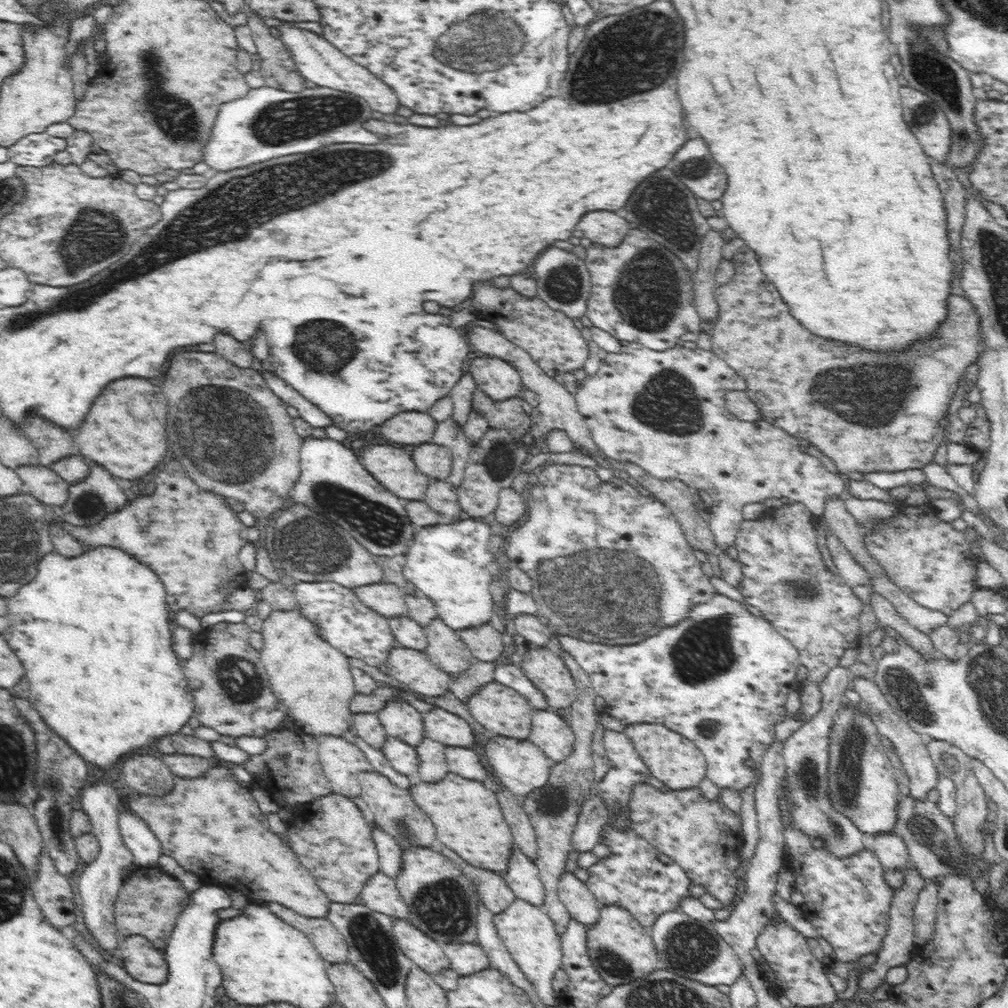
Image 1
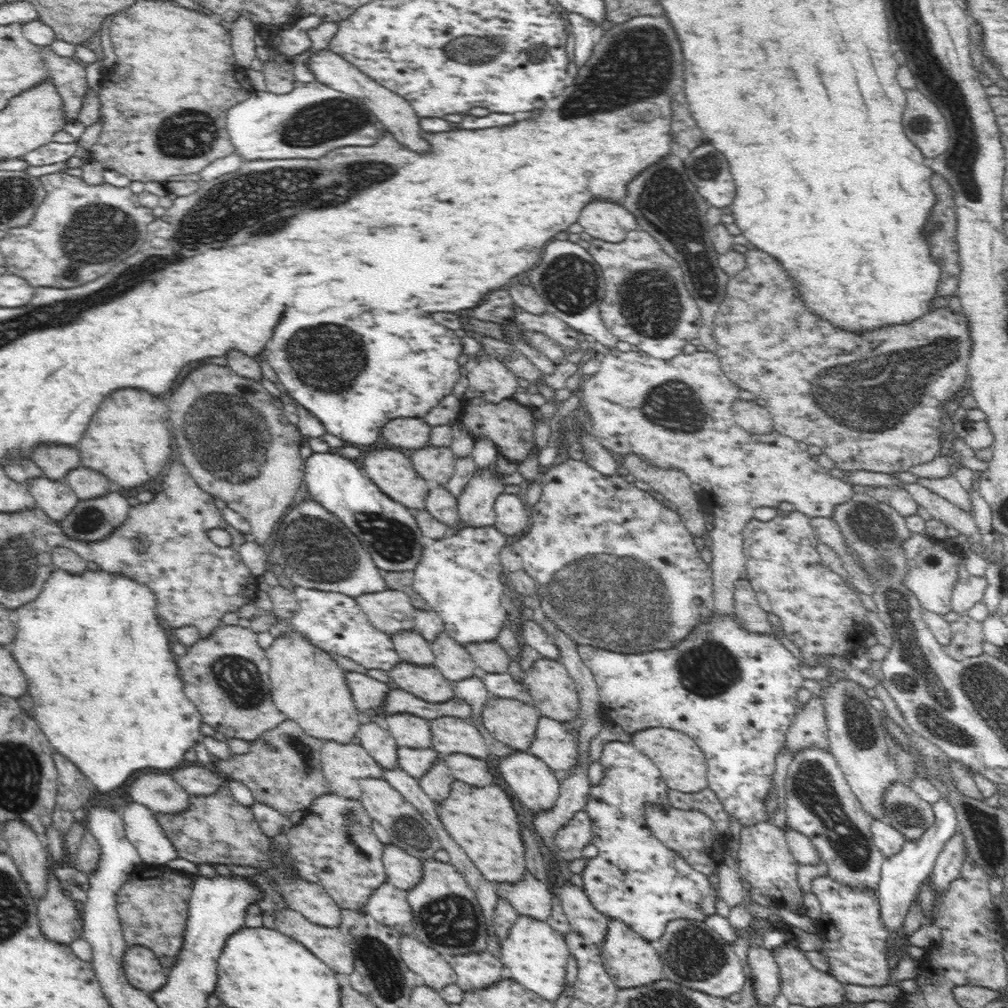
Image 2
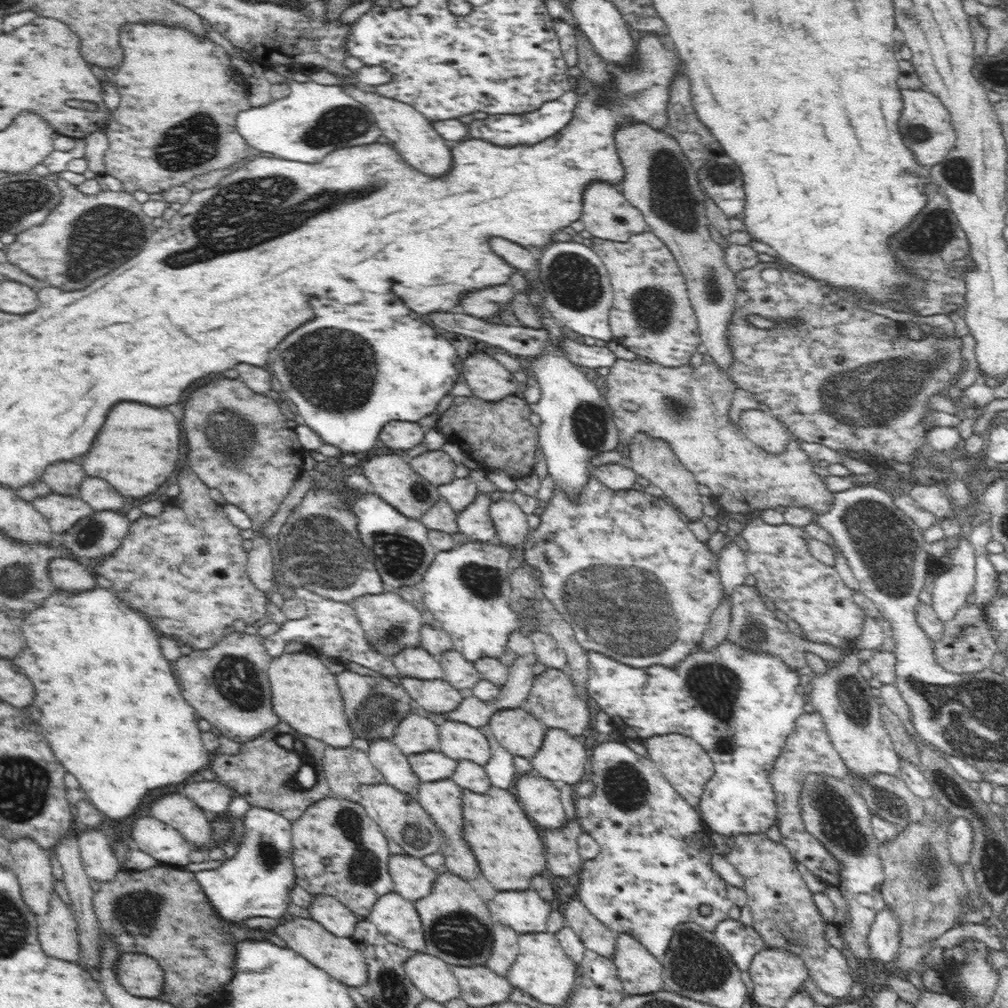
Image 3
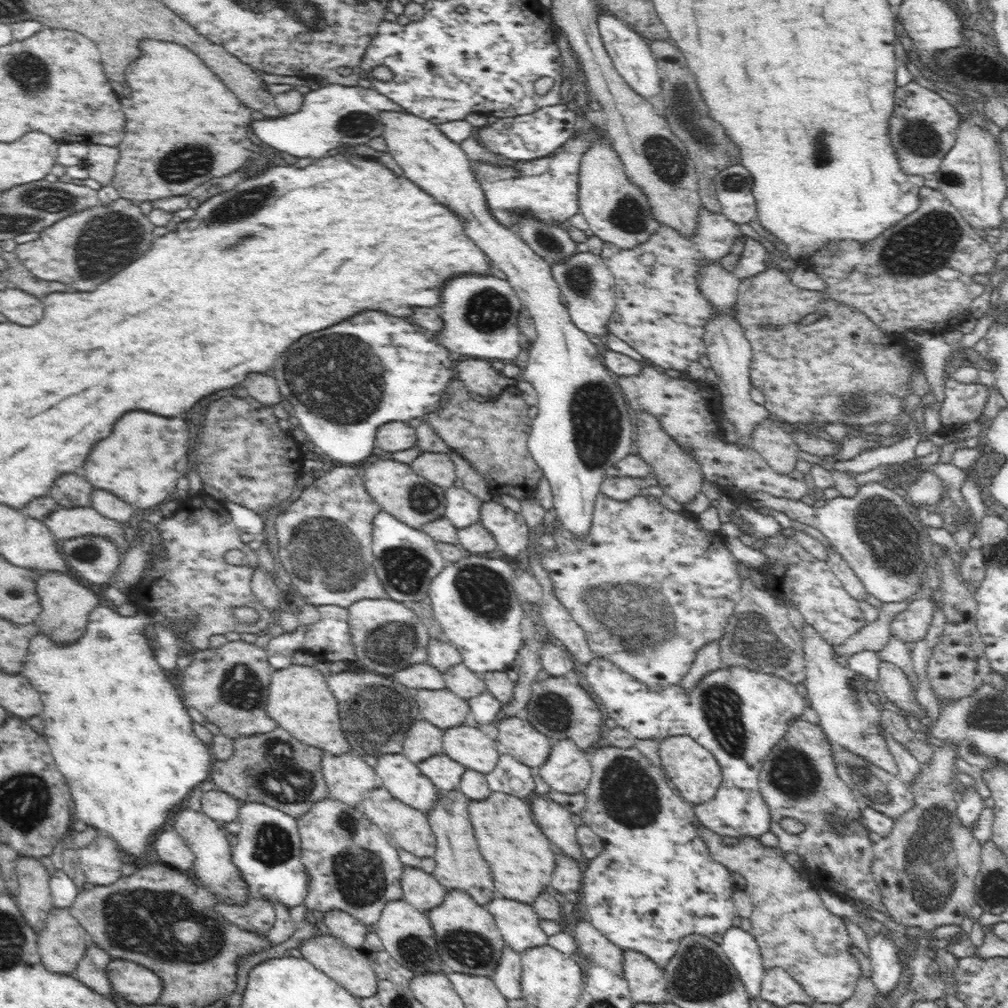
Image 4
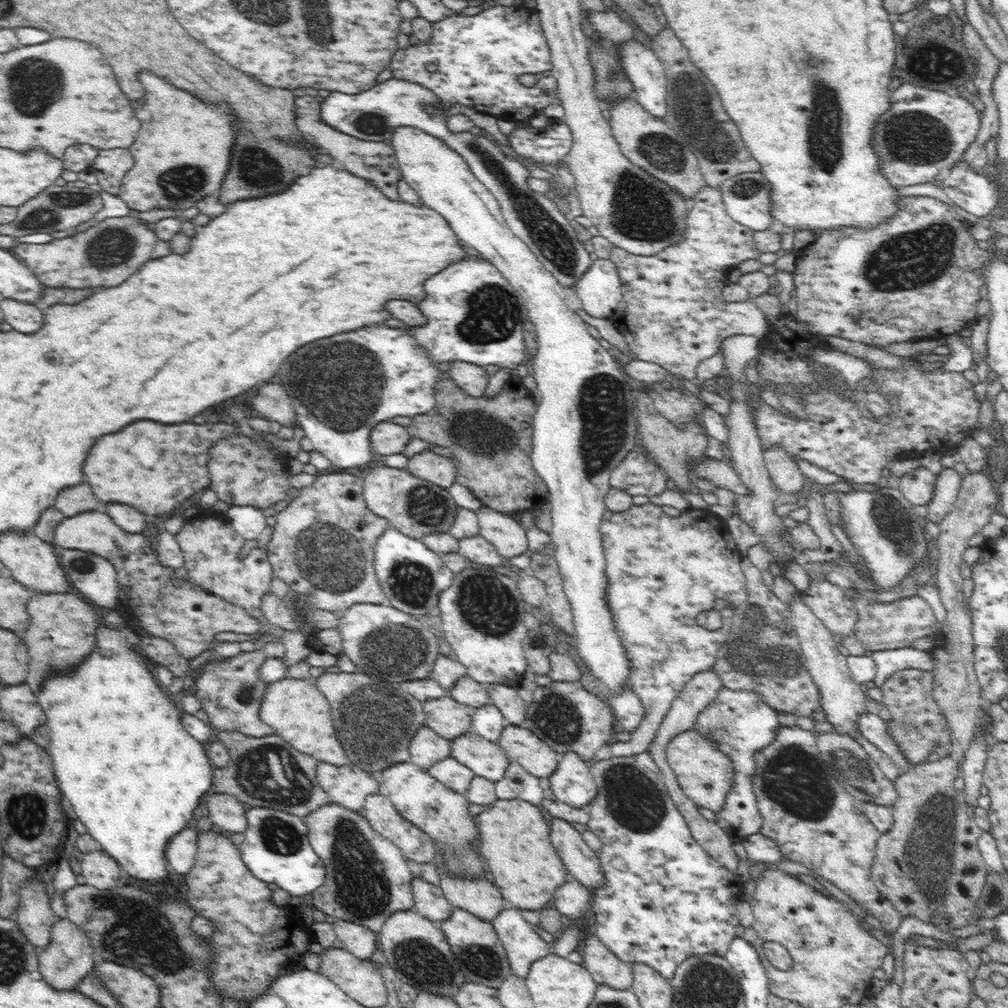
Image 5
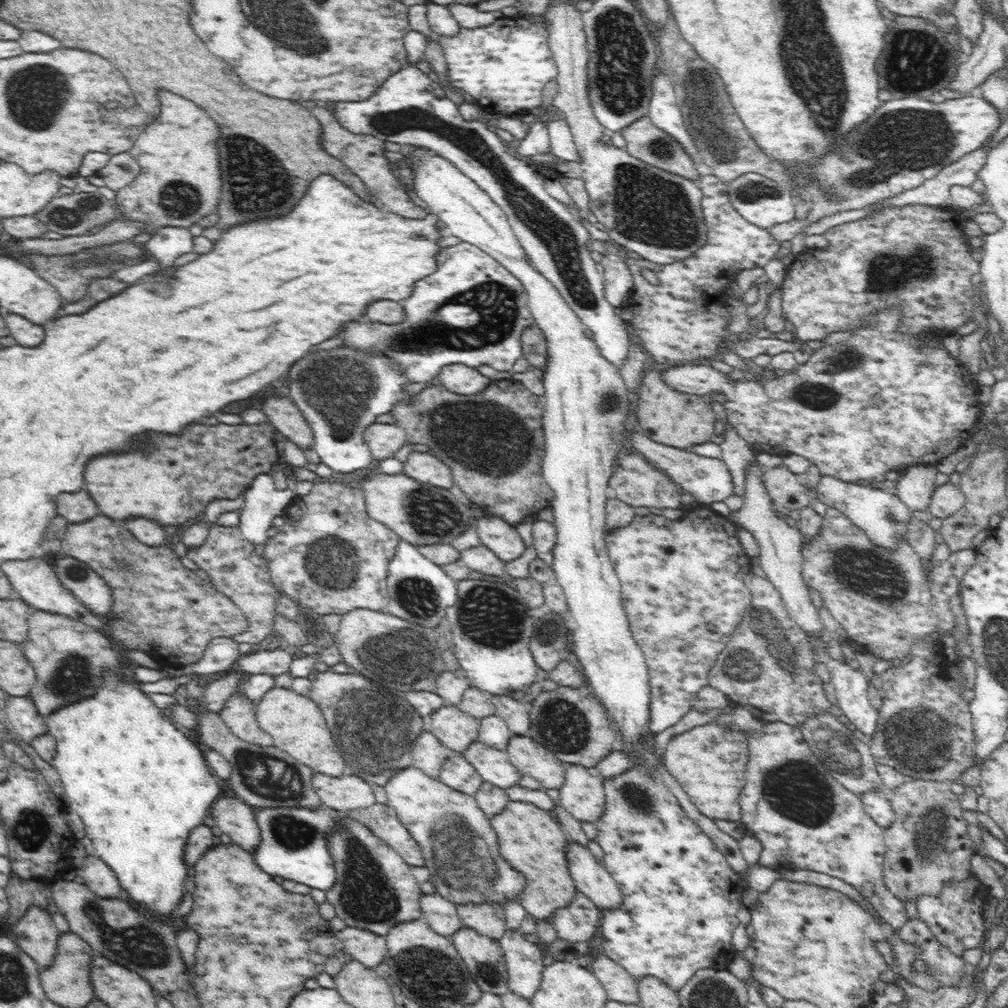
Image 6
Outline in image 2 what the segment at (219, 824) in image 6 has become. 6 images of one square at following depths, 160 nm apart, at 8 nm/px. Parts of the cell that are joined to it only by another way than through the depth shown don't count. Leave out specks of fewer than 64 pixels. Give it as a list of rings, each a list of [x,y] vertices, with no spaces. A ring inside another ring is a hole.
[[[211,765],[182,766],[172,769],[173,779],[190,795],[213,795],[227,780]]]

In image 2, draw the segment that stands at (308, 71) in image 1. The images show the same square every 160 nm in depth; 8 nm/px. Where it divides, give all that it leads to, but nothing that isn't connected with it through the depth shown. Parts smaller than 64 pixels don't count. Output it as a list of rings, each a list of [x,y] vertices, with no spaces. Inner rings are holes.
[[[326,48],[320,52],[314,52],[308,63],[310,72],[315,75],[315,80],[337,90],[340,93],[349,94],[360,102],[366,104],[366,110],[378,119],[384,128],[394,135],[394,138],[405,148],[416,152],[428,152],[428,142],[422,138],[424,130],[419,126],[419,116],[415,113],[412,105],[404,97],[380,86],[375,80],[364,74],[357,66],[348,62],[343,56]]]

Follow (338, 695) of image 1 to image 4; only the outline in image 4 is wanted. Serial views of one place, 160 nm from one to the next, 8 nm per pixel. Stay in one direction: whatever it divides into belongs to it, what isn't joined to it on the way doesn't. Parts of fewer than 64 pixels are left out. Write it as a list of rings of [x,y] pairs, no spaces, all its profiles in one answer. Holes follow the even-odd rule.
[[[291,663],[286,668],[274,670],[266,704],[266,712],[276,721],[277,726],[302,743],[336,756],[351,750],[350,743],[340,726],[338,701],[328,686],[326,675],[313,666]]]

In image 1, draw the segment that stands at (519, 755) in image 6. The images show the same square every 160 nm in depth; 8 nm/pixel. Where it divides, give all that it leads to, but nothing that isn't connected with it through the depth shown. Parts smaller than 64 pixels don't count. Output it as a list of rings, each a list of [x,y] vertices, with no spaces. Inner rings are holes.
[[[492,681],[484,684],[477,693],[470,695],[465,704],[468,706],[473,718],[485,729],[492,730],[492,732],[500,736],[526,740],[529,738],[531,731],[534,711],[528,701],[526,697],[523,697],[516,690],[506,687],[502,683],[498,683],[498,681]]]

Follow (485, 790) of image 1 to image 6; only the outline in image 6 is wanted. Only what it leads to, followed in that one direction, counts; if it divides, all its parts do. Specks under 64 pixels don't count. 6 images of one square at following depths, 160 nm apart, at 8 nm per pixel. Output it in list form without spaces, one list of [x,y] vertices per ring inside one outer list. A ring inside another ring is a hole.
[[[508,801],[498,814],[489,818],[498,837],[498,851],[510,868],[524,875],[525,887],[518,900],[535,919],[548,919],[558,908],[570,906],[577,888],[568,869],[566,846],[569,838],[558,820],[548,811],[522,801]]]

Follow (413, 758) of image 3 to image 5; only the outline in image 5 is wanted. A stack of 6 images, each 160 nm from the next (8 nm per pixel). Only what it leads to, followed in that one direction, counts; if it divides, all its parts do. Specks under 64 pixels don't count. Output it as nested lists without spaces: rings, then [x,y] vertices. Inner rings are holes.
[[[452,756],[434,763],[427,772],[446,787],[460,793],[466,792],[470,781],[475,777],[470,768],[460,764]]]

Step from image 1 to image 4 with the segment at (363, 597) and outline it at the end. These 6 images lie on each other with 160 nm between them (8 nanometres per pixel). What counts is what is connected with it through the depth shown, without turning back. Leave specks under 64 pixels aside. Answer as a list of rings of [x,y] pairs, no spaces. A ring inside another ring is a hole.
[[[365,598],[346,609],[357,663],[364,669],[370,668],[378,674],[392,674],[410,664],[426,664],[428,641],[432,636],[428,633],[428,622],[424,618],[420,619],[421,613],[390,598]]]

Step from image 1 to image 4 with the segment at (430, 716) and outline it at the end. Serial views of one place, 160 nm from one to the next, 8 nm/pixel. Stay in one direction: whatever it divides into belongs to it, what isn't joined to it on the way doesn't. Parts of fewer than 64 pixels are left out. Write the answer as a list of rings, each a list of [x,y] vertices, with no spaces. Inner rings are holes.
[[[467,725],[447,728],[443,734],[443,752],[466,769],[487,775],[498,762],[498,742]]]

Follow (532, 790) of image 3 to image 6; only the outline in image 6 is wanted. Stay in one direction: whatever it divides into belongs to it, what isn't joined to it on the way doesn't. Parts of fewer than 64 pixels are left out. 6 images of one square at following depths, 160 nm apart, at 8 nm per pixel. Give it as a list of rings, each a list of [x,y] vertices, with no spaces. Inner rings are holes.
[[[569,840],[566,853],[568,869],[578,892],[592,900],[601,911],[616,910],[624,904],[619,884],[587,847]]]

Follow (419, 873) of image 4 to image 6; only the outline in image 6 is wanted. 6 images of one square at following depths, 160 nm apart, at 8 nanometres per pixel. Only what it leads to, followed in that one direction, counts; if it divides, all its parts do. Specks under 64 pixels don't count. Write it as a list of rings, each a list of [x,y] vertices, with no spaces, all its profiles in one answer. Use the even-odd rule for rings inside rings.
[[[422,894],[420,898],[423,920],[442,936],[452,936],[463,927],[456,906],[440,894]]]

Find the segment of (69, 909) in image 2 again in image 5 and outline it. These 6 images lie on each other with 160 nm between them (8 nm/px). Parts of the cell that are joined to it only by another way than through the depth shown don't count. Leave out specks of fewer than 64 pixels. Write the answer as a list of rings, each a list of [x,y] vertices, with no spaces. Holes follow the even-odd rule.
[[[67,916],[56,920],[51,928],[50,942],[36,953],[44,981],[58,991],[76,991],[77,984],[95,970],[93,948],[87,934]]]

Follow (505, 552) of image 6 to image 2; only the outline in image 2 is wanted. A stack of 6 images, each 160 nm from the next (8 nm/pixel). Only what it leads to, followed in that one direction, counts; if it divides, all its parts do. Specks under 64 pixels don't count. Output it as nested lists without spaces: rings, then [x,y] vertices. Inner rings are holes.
[[[502,494],[495,502],[495,524],[494,526],[507,537],[520,534],[529,523],[529,511],[524,506],[524,499],[516,494]]]

